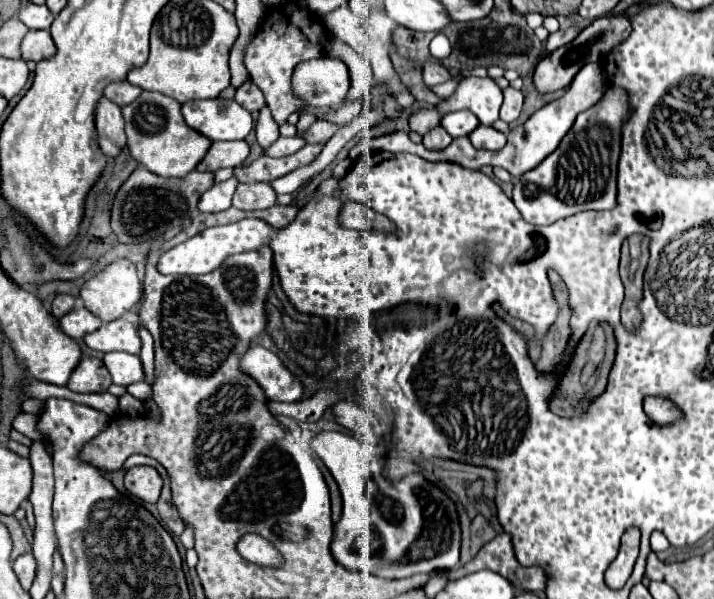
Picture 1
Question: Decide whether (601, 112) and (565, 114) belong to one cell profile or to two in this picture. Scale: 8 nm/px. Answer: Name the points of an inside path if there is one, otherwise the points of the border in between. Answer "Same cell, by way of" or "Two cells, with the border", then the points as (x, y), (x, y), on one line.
Two cells, with the border (540, 163), (556, 150), (560, 141), (572, 128), (576, 117), (582, 111), (586, 111), (586, 109), (596, 105), (610, 85)

